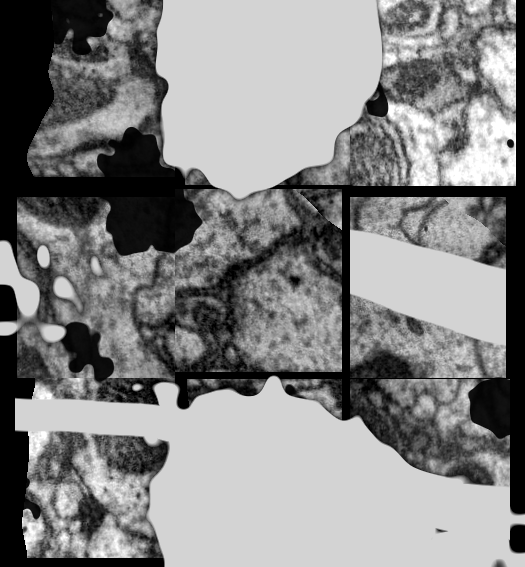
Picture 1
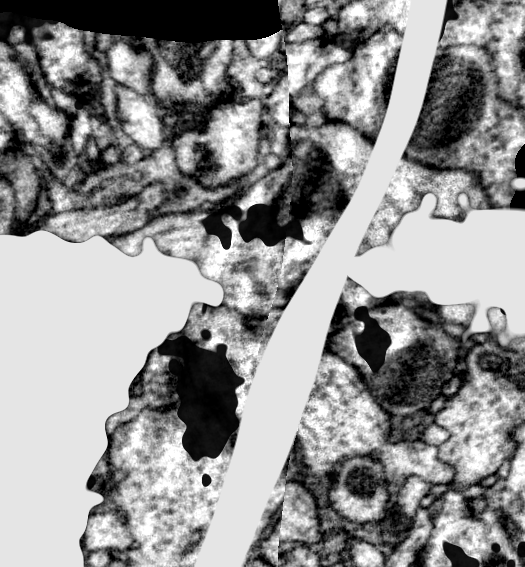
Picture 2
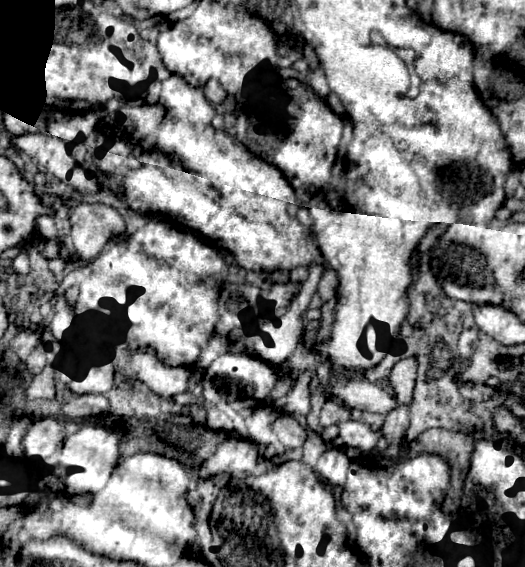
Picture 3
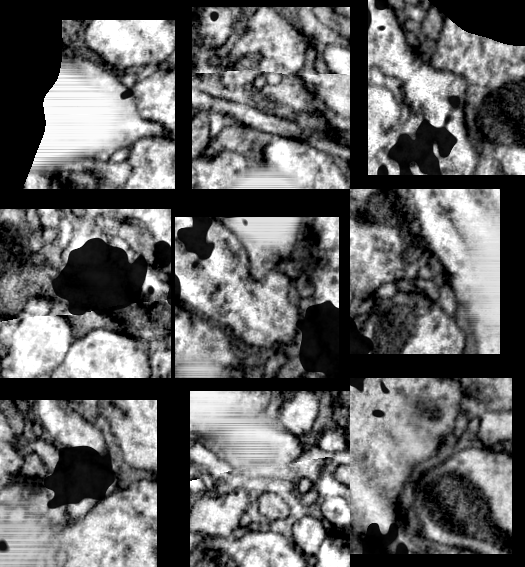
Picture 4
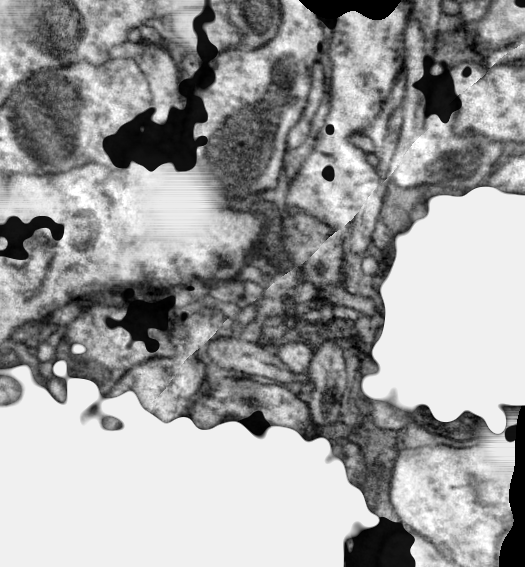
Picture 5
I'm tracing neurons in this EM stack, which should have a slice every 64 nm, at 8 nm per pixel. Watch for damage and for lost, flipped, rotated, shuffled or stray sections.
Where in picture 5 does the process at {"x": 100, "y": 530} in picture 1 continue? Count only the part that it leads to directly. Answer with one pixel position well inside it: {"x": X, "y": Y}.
{"x": 162, "y": 74}

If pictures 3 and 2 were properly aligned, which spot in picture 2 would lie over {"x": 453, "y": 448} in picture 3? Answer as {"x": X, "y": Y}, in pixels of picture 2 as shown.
{"x": 18, "y": 176}

